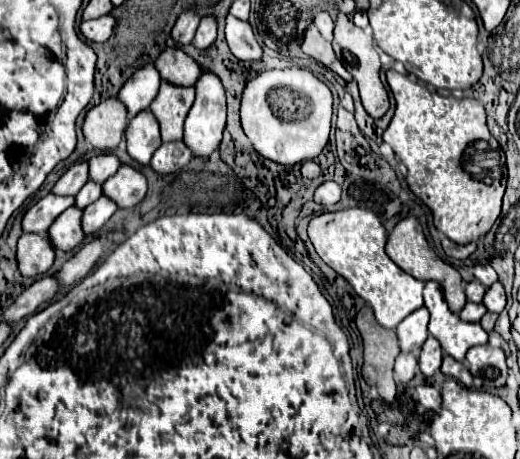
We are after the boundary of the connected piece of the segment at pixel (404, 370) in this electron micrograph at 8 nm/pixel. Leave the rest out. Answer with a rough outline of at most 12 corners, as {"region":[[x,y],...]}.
{"region":[[399,353],[395,359],[397,379],[407,383],[415,375],[417,357]]}

